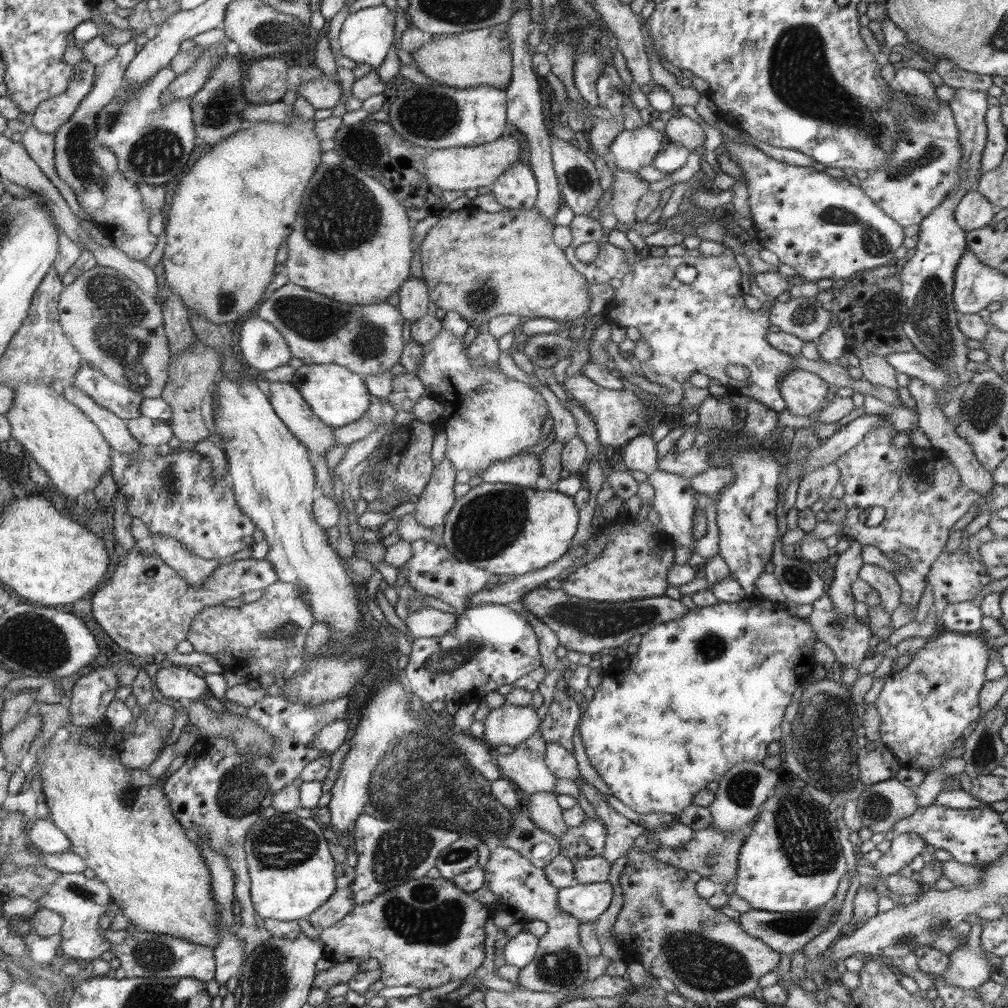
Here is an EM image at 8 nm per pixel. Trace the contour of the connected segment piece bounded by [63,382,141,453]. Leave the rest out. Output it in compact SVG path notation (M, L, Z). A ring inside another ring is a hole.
M68 382L65 384L63 396L66 401L73 403L84 412L84 415L88 415L89 419L97 423L101 434L105 436L114 450L118 450L118 453L132 453L140 449L141 445L128 432L126 421L94 403L90 396L78 391L73 384Z

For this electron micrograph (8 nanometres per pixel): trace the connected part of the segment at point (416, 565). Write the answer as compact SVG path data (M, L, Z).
M425 538L411 542L412 558L402 566L408 572L406 582L411 582L416 591L425 592L426 595L435 596L456 608L464 610L467 600L477 592L484 589L488 582L492 582L493 572L488 572L479 566L460 562L445 545L437 545Z

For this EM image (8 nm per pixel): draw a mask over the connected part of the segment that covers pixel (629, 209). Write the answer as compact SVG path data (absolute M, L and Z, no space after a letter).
M618 167L611 173L614 178L611 186L614 191L609 207L619 222L632 226L638 220L635 215L638 201L649 191L649 183L640 174L628 173Z

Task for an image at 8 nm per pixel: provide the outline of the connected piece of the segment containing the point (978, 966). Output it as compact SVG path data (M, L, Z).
M972 924L967 943L949 954L950 964L939 974L946 984L964 990L974 990L992 980L993 975L989 967L991 962L981 945L982 930L980 925Z

